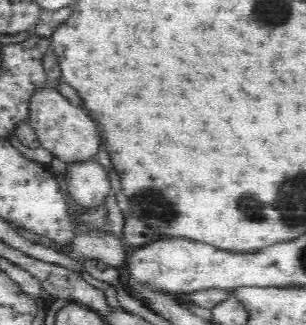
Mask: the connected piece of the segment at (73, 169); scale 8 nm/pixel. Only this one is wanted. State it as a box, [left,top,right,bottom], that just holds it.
[65,160,111,212]

